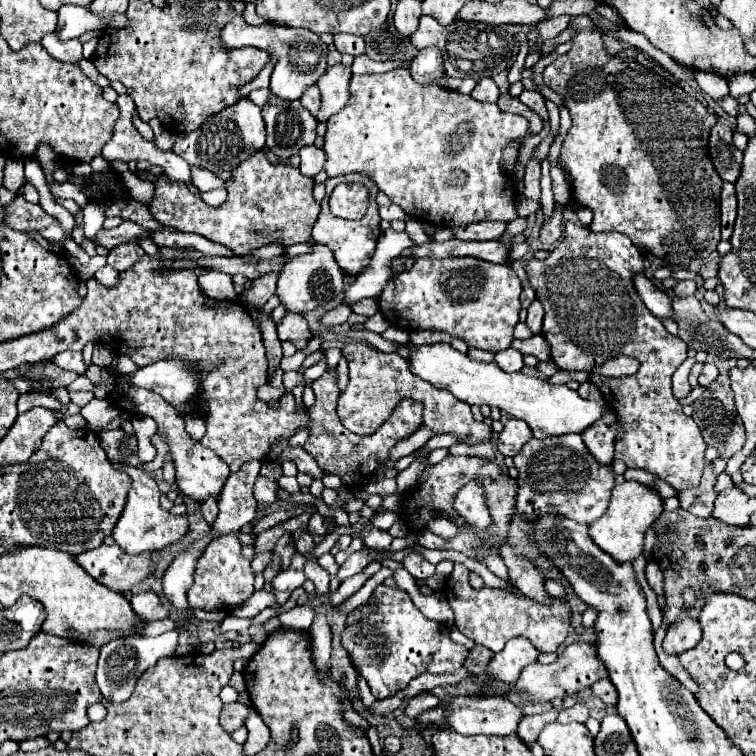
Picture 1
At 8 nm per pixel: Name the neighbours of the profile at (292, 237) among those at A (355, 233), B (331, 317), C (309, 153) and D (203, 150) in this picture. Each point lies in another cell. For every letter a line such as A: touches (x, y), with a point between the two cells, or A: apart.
A: touches (314, 223)
B: apart
C: touches (304, 175)
D: touches (246, 159)

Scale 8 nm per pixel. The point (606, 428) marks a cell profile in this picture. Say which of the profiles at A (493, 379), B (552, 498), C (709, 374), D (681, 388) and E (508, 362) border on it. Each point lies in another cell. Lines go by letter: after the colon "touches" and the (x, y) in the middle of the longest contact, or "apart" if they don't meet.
A: touches (594, 423)
B: touches (591, 453)
C: apart
D: apart
E: apart

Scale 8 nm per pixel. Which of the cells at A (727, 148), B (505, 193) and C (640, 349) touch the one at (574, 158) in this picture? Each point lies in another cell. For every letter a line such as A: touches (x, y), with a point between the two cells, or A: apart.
A: touches (708, 153)
B: apart
C: touches (621, 233)

